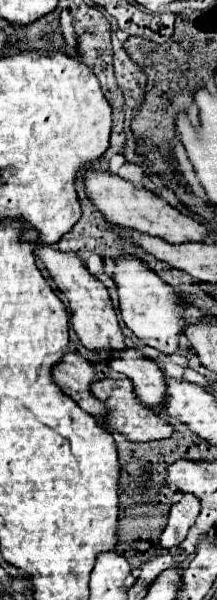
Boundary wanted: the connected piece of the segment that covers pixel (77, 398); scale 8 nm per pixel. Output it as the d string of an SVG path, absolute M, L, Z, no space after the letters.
M65 353L63 359L53 365L51 371L51 377L59 385L59 389L69 395L83 411L99 419L105 415L105 405L89 391L93 375L93 365L79 353Z

